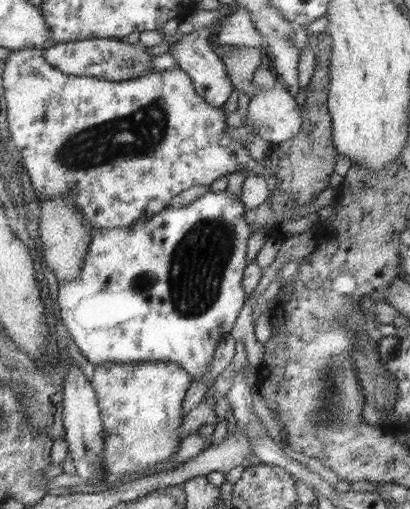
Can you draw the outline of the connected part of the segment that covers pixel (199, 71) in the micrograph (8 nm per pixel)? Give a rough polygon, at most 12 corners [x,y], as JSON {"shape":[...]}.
{"shape":[[199,27],[170,46],[196,93],[222,108],[235,88]]}

